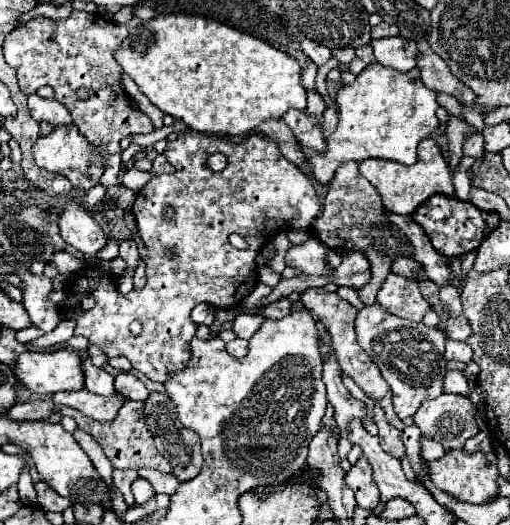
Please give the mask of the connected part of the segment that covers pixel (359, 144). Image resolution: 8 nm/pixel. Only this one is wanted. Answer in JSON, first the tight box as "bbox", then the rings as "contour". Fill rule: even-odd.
{"bbox":[303,63,437,185],"contour":[[[379,63],[367,65],[351,85],[343,85],[335,97],[339,109],[337,131],[327,139],[327,149],[323,153],[303,151],[309,161],[311,175],[327,185],[335,169],[345,161],[365,161],[371,157],[399,161],[403,165],[417,163],[419,141],[431,137],[437,129],[437,93],[427,89],[421,81],[419,69],[407,73],[393,71]]]}

